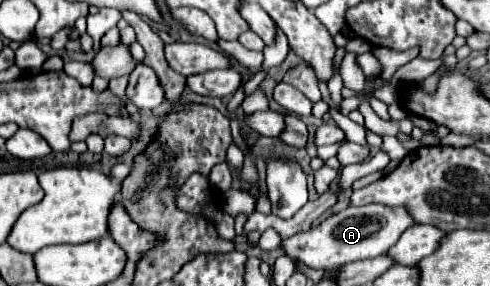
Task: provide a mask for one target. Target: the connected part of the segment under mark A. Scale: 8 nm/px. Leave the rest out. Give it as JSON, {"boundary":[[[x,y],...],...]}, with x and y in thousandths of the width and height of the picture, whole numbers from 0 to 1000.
{"boundary":[[[741,717],[741,724],[708,724],[696,745],[667,759],[647,794],[635,794],[622,815],[606,815],[582,836],[573,857],[594,906],[610,906],[635,941],[688,941],[712,913],[757,906],[782,892],[818,815],[843,787],[843,766],[827,731],[790,731],[786,717]]]}

